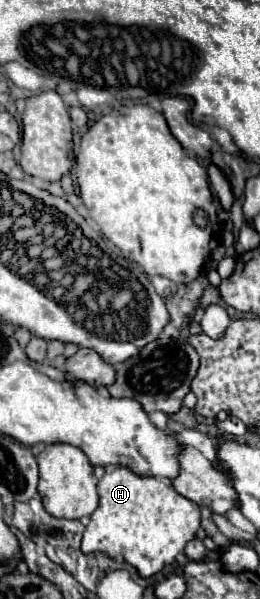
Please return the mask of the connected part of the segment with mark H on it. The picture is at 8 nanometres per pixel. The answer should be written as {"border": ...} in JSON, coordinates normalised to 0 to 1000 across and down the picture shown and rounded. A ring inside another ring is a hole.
{"border":[[[485,780],[408,783],[408,793],[377,803],[377,830],[385,836],[323,886],[308,920],[323,927],[408,923],[431,933],[469,930],[531,950],[538,963],[585,963],[631,943],[654,943],[769,880],[769,846],[692,830],[654,803],[538,796]]]}

